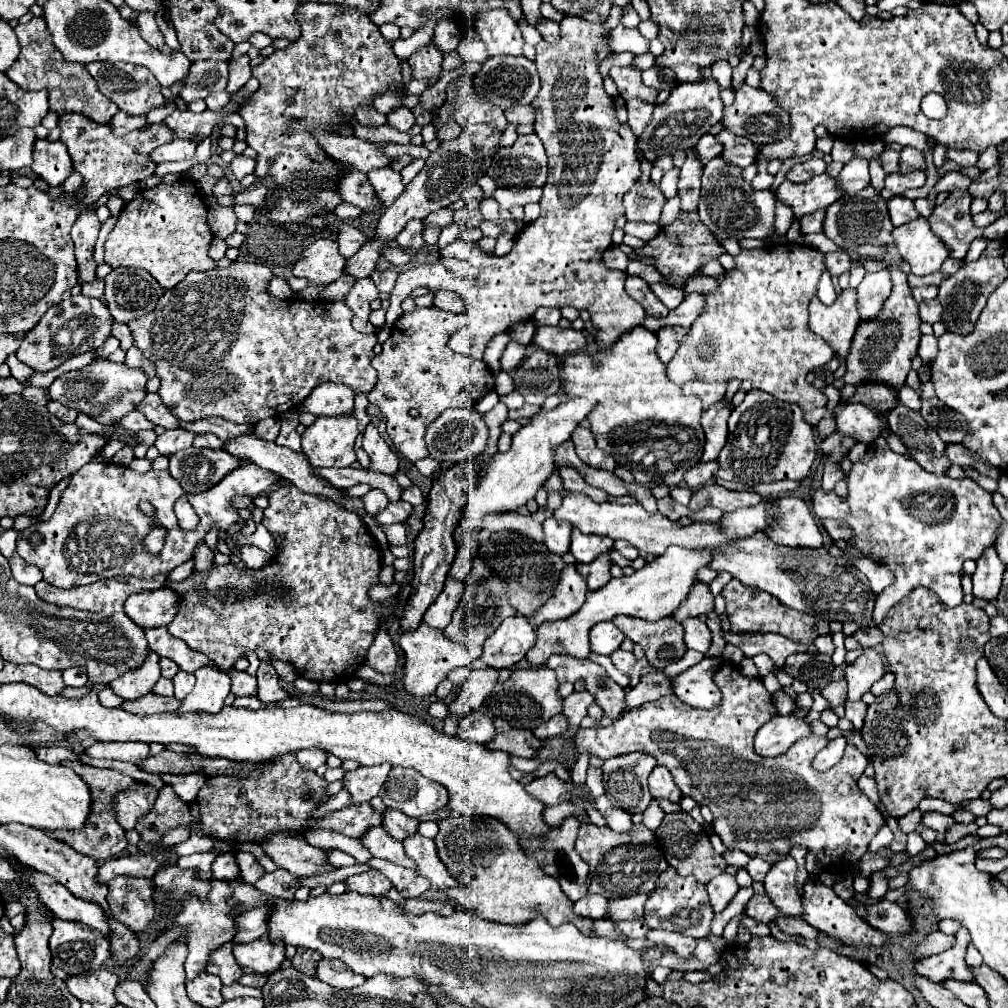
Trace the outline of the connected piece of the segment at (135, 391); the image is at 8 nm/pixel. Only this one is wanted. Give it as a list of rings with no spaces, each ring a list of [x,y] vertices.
[[[99,360],[91,362],[81,370],[73,370],[55,378],[53,384],[49,386],[49,396],[51,400],[59,400],[67,408],[85,412],[99,424],[113,426],[119,424],[119,420],[127,412],[137,410],[137,404],[147,396],[145,384],[147,384],[147,374],[141,368],[129,368],[123,362]]]

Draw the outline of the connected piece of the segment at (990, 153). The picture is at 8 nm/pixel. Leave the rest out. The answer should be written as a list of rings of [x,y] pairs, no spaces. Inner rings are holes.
[[[987,148],[983,154],[979,154],[979,160],[977,160],[977,168],[979,170],[987,170],[987,168],[993,168],[999,160],[999,152],[997,148]]]

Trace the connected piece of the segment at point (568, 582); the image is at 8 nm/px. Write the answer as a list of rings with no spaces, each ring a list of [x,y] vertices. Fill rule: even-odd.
[[[573,564],[565,566],[561,572],[561,582],[559,582],[555,594],[547,600],[547,604],[543,604],[543,608],[539,608],[529,618],[529,622],[537,628],[545,620],[569,618],[583,606],[587,592],[589,592],[587,582],[583,580],[583,576],[579,576],[577,568]]]

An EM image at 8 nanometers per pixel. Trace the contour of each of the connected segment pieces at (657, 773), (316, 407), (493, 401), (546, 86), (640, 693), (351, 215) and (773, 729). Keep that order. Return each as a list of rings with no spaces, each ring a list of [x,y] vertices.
[[[657,766],[651,776],[649,776],[649,792],[653,798],[665,798],[671,802],[679,802],[681,800],[681,792],[677,788],[677,784],[673,782],[671,772],[667,772],[667,768]]]
[[[323,382],[303,404],[299,406],[301,412],[311,412],[315,416],[337,416],[337,414],[347,414],[353,410],[353,398],[355,392],[347,388],[345,384],[331,384]]]
[[[492,389],[487,392],[473,408],[451,408],[445,410],[439,418],[441,424],[451,428],[451,430],[439,430],[439,420],[433,420],[431,426],[427,426],[425,432],[425,442],[429,456],[439,460],[439,462],[459,462],[465,458],[471,458],[475,454],[481,454],[487,446],[487,426],[483,422],[483,415],[490,411],[499,402],[499,395]]]
[[[565,16],[559,22],[559,26],[561,26],[561,40],[555,46],[541,42],[537,46],[535,56],[541,90],[531,106],[537,110],[535,132],[541,138],[545,152],[549,156],[549,176],[547,184],[543,186],[543,198],[539,202],[541,216],[535,222],[527,224],[517,234],[513,250],[503,258],[497,258],[473,246],[471,256],[467,260],[449,258],[443,262],[423,264],[405,270],[397,278],[393,290],[389,292],[391,306],[387,310],[387,326],[391,326],[401,316],[401,302],[417,286],[427,286],[429,290],[453,290],[461,294],[469,314],[469,322],[463,328],[469,332],[469,356],[477,360],[483,358],[483,350],[495,334],[505,332],[515,322],[531,320],[539,306],[561,308],[567,304],[577,310],[581,308],[589,310],[593,324],[599,328],[599,334],[595,336],[599,348],[609,346],[623,332],[639,326],[639,322],[645,318],[643,306],[635,302],[631,296],[627,296],[627,292],[623,290],[627,274],[605,268],[601,256],[611,246],[611,232],[615,230],[615,220],[623,216],[621,198],[631,188],[631,184],[641,176],[639,160],[635,158],[635,134],[627,124],[621,124],[617,120],[613,98],[605,92],[603,78],[593,62],[597,42],[607,44],[609,30],[599,24],[591,24],[579,16]]]
[[[651,670],[647,676],[641,678],[641,682],[635,688],[625,692],[623,700],[625,700],[627,710],[631,710],[631,708],[639,708],[647,702],[659,700],[661,696],[667,696],[667,694],[671,694],[669,678],[657,670]]]
[[[343,202],[343,204],[335,210],[335,214],[337,214],[341,220],[355,220],[355,218],[359,218],[359,216],[363,214],[363,210],[359,210],[359,208]]]
[[[775,716],[767,726],[755,734],[755,752],[759,756],[779,756],[799,738],[809,736],[811,730],[805,720],[795,716]]]

